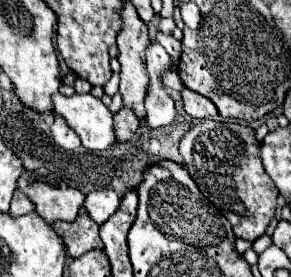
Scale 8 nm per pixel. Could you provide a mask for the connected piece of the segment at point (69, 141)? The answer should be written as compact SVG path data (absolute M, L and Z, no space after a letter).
M55 117L55 123L51 127L51 133L53 133L53 139L59 147L71 151L71 149L77 149L81 145L81 139L79 135L67 125L67 121L63 117Z

